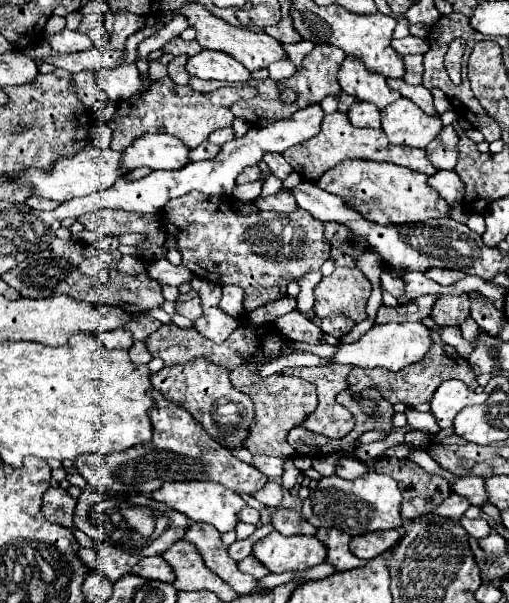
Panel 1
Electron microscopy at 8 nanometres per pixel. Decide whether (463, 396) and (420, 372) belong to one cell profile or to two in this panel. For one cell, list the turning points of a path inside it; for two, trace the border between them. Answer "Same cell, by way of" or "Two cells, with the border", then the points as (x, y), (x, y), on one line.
Two cells, with the border (429, 403), (432, 399), (432, 394), (435, 394), (436, 388), (444, 380), (458, 379), (464, 382), (468, 388), (475, 389)

